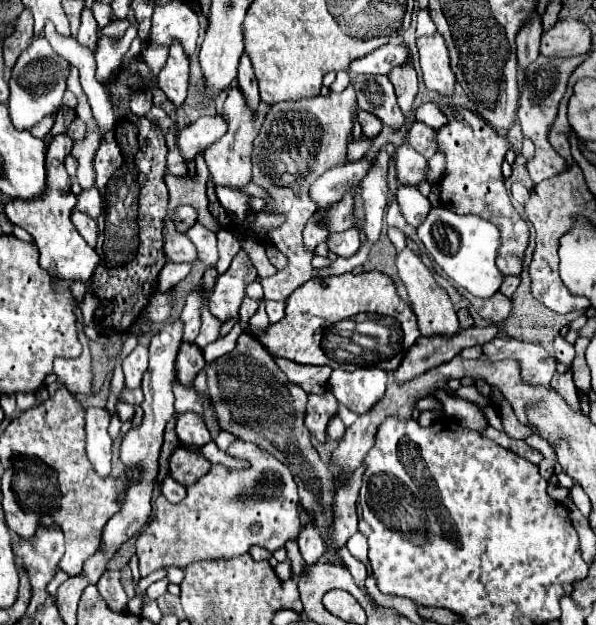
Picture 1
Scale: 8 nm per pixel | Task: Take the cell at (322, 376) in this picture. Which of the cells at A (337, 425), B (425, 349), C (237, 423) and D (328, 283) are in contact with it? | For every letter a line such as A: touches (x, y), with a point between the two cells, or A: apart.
A: apart
B: apart
C: touches (288, 378)
D: touches (302, 364)

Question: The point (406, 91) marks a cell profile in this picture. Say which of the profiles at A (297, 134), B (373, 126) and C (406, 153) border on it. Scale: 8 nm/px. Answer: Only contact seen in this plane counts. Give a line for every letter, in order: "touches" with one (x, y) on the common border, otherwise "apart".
A: apart
B: apart
C: apart

